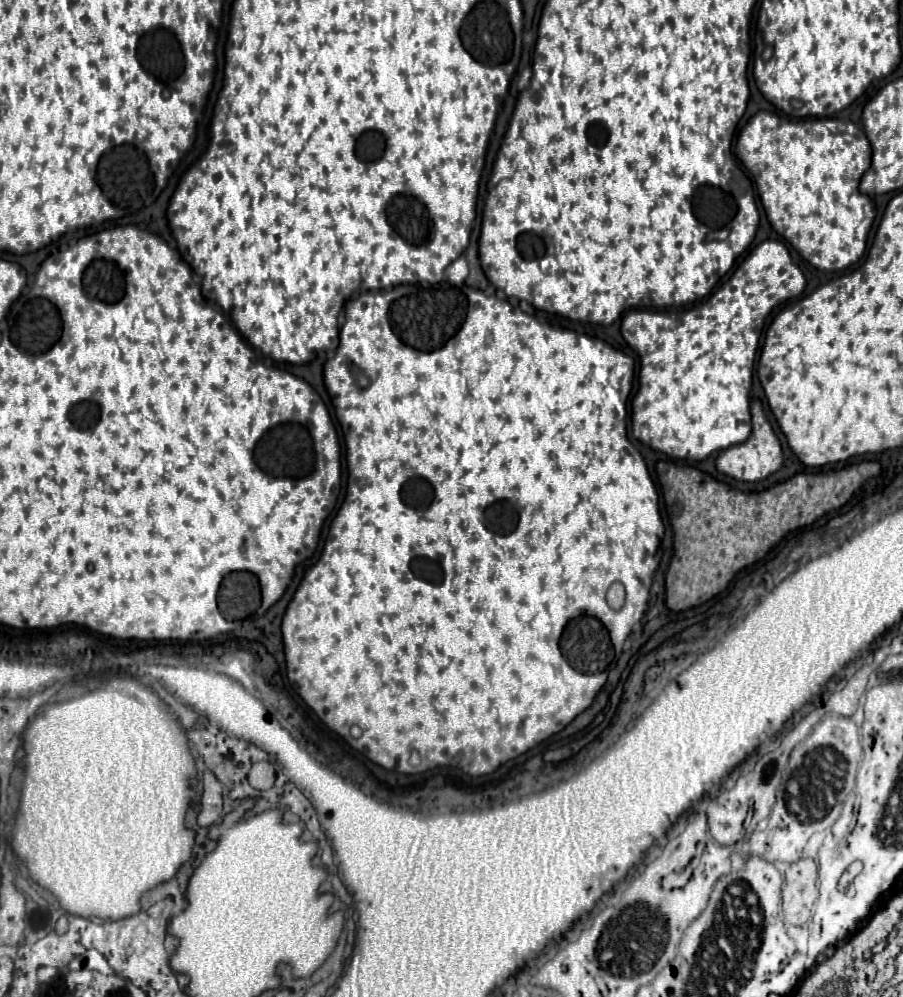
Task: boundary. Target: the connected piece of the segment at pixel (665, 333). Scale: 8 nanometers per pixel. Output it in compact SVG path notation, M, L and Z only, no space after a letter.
M765 240L765 242L757 244L749 252L749 256L737 266L737 270L731 274L731 278L715 294L711 294L707 300L703 300L701 304L697 304L693 308L687 308L687 310L633 309L631 312L627 312L621 319L621 334L628 345L639 354L639 360L641 360L639 388L637 388L637 394L633 396L633 402L631 402L631 430L633 430L633 436L637 440L641 440L643 444L651 446L651 448L655 448L659 452L665 452L671 458L689 458L689 460L703 460L703 458L707 458L713 452L719 452L719 450L725 450L729 446L735 446L735 444L745 442L752 431L751 414L749 414L749 390L751 390L754 372L753 366L755 364L760 334L761 330L763 330L763 324L765 324L765 318L769 316L769 312L777 304L783 304L789 298L799 296L803 290L805 290L805 276L791 262L791 256L789 256L787 246L783 242L777 242L777 240Z

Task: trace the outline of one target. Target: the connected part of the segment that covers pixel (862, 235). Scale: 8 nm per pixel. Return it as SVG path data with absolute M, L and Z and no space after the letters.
M761 110L741 128L735 154L753 174L773 230L781 234L807 262L819 270L837 272L849 268L863 256L875 210L871 198L859 192L859 180L871 166L871 146L857 124L839 118L807 118L793 122L783 120L775 112Z

